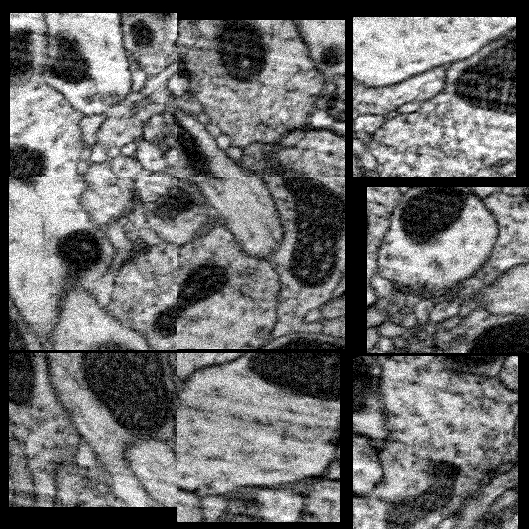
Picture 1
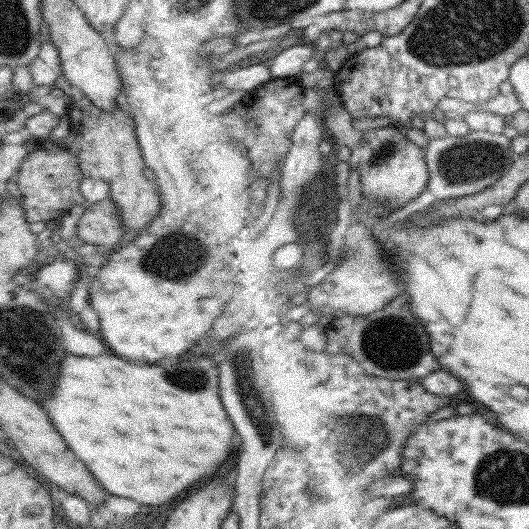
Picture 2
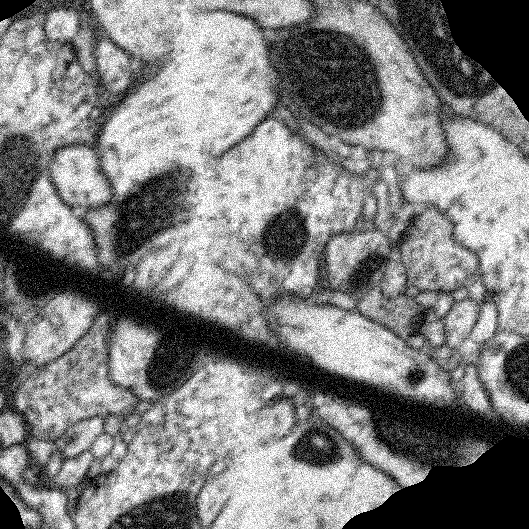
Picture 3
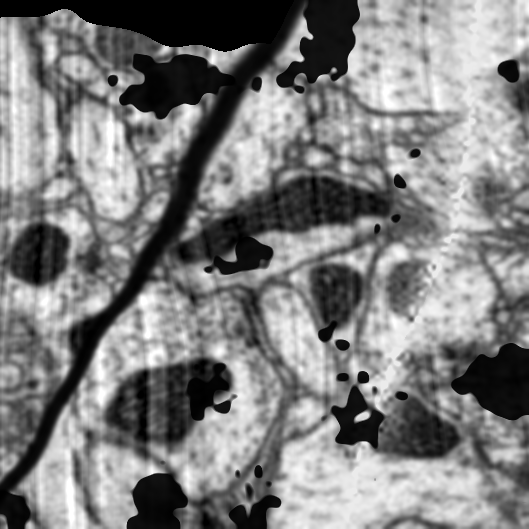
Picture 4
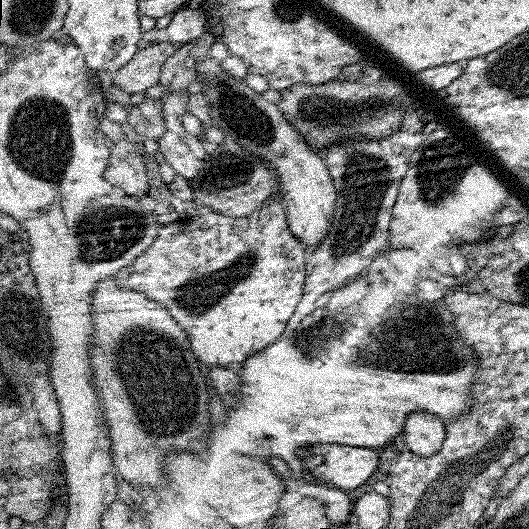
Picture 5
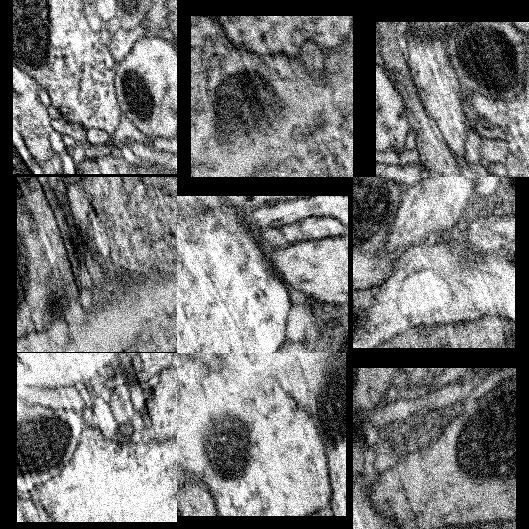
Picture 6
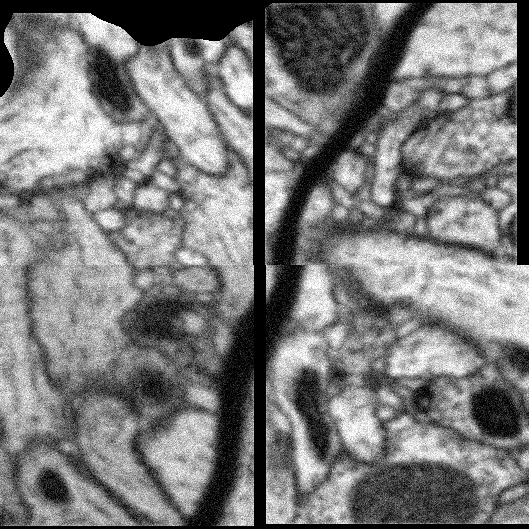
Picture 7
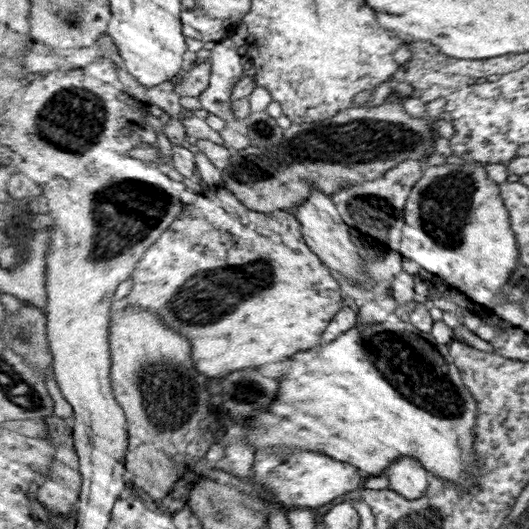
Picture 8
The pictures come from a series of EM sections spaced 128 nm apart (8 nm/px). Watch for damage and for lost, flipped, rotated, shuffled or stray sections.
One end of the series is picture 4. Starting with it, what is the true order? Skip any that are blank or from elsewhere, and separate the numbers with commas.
4, 8, 5, 1, 3, 6, 2, 7

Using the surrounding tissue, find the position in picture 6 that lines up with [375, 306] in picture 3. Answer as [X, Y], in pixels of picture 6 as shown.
[164, 334]

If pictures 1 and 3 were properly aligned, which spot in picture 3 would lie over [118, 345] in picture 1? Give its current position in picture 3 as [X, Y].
[349, 113]

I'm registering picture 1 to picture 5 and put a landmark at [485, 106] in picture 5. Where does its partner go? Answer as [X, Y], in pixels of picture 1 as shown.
[474, 119]

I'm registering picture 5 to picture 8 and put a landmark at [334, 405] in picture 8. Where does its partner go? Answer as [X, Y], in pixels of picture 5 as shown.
[319, 394]

